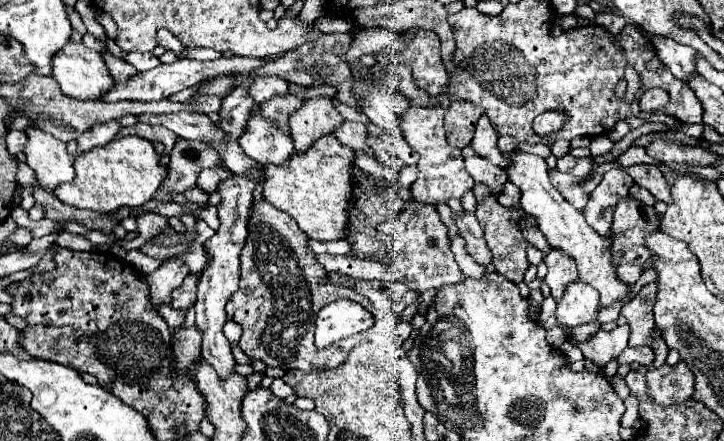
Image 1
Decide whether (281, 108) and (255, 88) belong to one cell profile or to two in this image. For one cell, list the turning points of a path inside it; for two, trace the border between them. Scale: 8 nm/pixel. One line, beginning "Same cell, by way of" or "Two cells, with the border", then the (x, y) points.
Two cells, with the border (260, 105), (264, 104), (267, 100), (270, 100), (273, 96), (282, 95), (282, 93), (287, 93), (287, 90), (289, 89)

